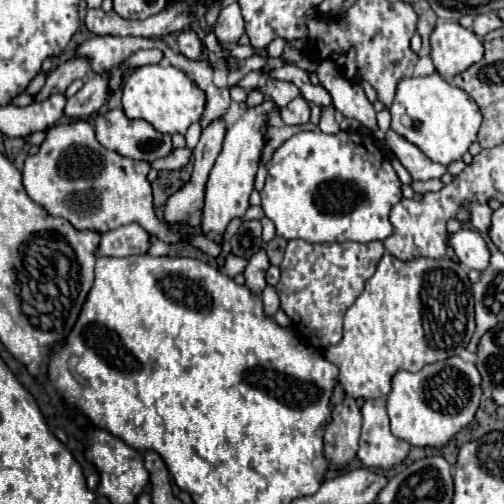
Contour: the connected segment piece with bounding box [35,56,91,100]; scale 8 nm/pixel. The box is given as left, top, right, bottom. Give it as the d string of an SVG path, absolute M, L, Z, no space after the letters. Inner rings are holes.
M71 58L71 60L65 60L61 62L53 72L49 72L49 78L43 86L41 92L35 94L35 100L45 100L47 96L51 94L59 94L59 92L65 92L67 86L79 76L79 78L85 78L89 76L89 58Z

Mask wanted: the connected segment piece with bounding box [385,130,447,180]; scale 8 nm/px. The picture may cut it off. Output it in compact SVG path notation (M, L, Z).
M387 130L385 134L385 144L391 148L391 152L401 160L401 164L409 170L413 180L431 180L431 178L441 178L447 168L443 164L431 162L417 146L395 134L393 130Z

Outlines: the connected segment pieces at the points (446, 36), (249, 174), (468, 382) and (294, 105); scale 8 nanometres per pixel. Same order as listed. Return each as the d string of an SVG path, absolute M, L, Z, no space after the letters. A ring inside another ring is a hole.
M439 22L431 32L431 58L443 78L453 78L483 58L483 42L457 22Z
M267 100L255 108L249 108L225 134L223 150L217 156L217 162L209 174L207 186L205 186L205 208L203 208L203 234L211 238L213 242L223 242L223 232L227 224L233 218L239 218L249 208L249 194L253 192L255 172L259 166L261 150L265 144L265 124L267 124L267 112L275 108L275 102Z
M451 356L443 362L425 364L419 372L397 372L393 376L393 390L387 396L387 414L391 432L421 448L443 448L451 438L473 422L483 390L481 374L473 362Z
M297 96L289 106L281 108L281 118L285 124L305 124L309 122L309 104L303 96Z

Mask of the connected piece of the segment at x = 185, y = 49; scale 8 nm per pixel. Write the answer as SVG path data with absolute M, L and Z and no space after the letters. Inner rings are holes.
M187 28L177 36L177 46L187 58L197 58L201 54L201 40L193 28Z

